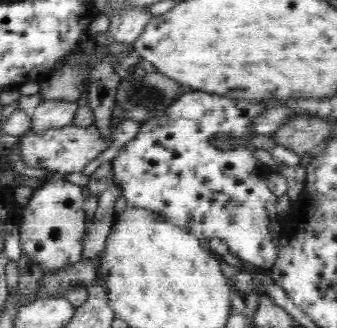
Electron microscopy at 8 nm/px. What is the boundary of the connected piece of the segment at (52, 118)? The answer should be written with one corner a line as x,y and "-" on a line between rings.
49,99
41,102
32,113
33,121
30,127
38,132
39,130
51,129
55,126
71,125
75,112
77,111
76,101
57,101

